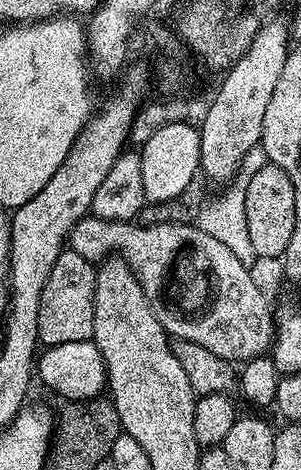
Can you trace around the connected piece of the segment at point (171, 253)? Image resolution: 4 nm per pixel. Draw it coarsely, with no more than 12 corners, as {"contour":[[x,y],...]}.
{"contour":[[90,214],[67,244],[116,253],[170,337],[230,362],[270,351],[251,268],[196,223]]}

